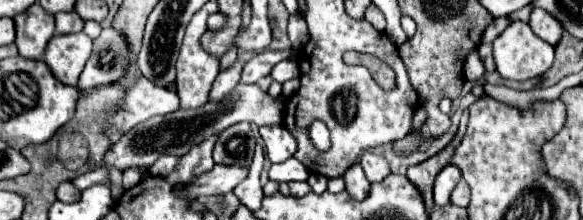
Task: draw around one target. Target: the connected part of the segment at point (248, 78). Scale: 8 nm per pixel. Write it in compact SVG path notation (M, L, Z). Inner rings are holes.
M284 50L284 52L260 52L256 54L242 70L242 76L240 76L240 82L242 84L254 84L258 78L262 76L268 76L270 74L270 68L274 64L278 64L280 60L286 60L294 50Z

